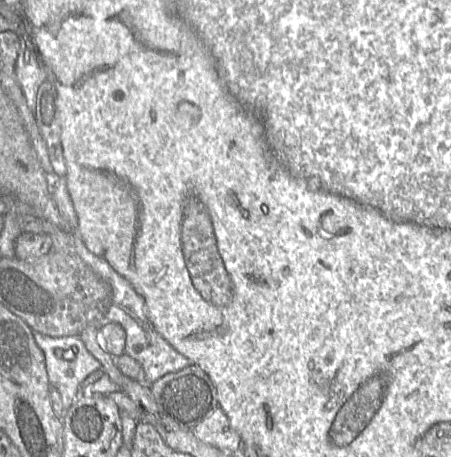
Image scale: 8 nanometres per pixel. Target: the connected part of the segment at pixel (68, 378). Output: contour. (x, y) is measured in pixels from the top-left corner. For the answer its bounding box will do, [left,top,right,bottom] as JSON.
[33,331,101,419]

